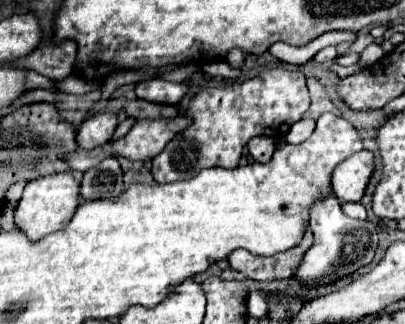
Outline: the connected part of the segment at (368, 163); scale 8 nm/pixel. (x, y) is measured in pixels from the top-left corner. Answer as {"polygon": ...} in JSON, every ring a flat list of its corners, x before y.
{"polygon":[[361,150,341,162,333,172,333,192,341,202,359,202,375,170,375,158,369,150]]}

